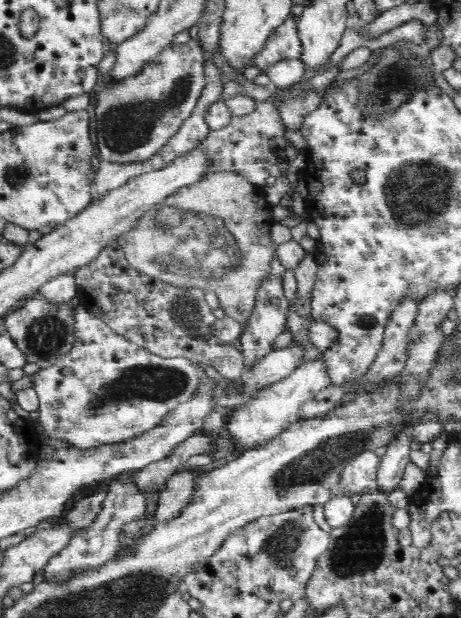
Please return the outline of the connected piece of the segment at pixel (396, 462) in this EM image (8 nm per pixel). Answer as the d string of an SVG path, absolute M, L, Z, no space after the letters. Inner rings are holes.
M412 431L400 432L390 445L387 445L385 456L380 458L377 468L376 480L377 488L389 495L393 488L400 485L406 467L412 462L409 452L411 452Z

